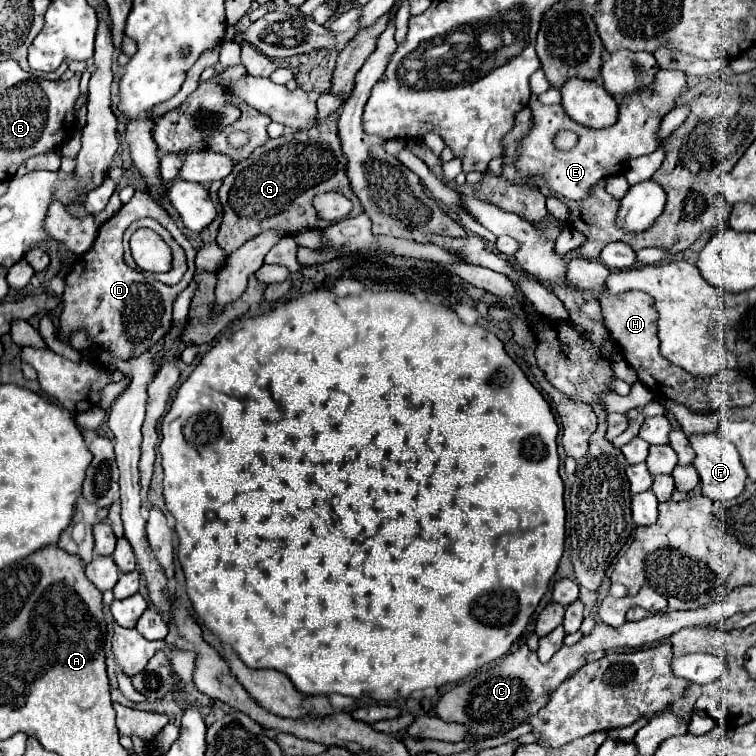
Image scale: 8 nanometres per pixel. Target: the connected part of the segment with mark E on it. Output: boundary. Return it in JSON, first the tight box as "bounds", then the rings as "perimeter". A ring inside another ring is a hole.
{"bounds":[514,70,686,200],"perimeter":[[[660,70],[656,74],[656,82],[652,84],[652,88],[646,88],[640,94],[626,96],[626,100],[620,104],[618,122],[604,130],[580,126],[574,120],[570,120],[570,116],[562,110],[562,106],[544,106],[532,96],[528,106],[532,106],[534,126],[518,142],[518,156],[514,160],[514,166],[522,176],[542,176],[546,186],[558,196],[570,200],[586,198],[590,194],[588,190],[598,180],[616,174],[626,174],[630,168],[628,164],[630,160],[650,154],[660,146],[656,136],[658,126],[664,114],[668,114],[668,110],[674,108],[674,102],[684,88],[686,88],[686,74],[682,70]],[[560,130],[572,130],[578,134],[576,146],[568,152],[562,152],[554,146],[554,136]]]}

